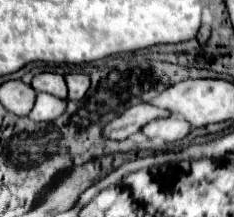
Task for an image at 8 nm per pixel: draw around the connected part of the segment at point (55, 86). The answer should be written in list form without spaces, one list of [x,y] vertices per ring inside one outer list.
[[[39,73],[39,75],[35,75],[33,81],[31,81],[31,87],[35,91],[45,91],[45,93],[51,93],[59,99],[67,99],[65,79],[57,73]]]

